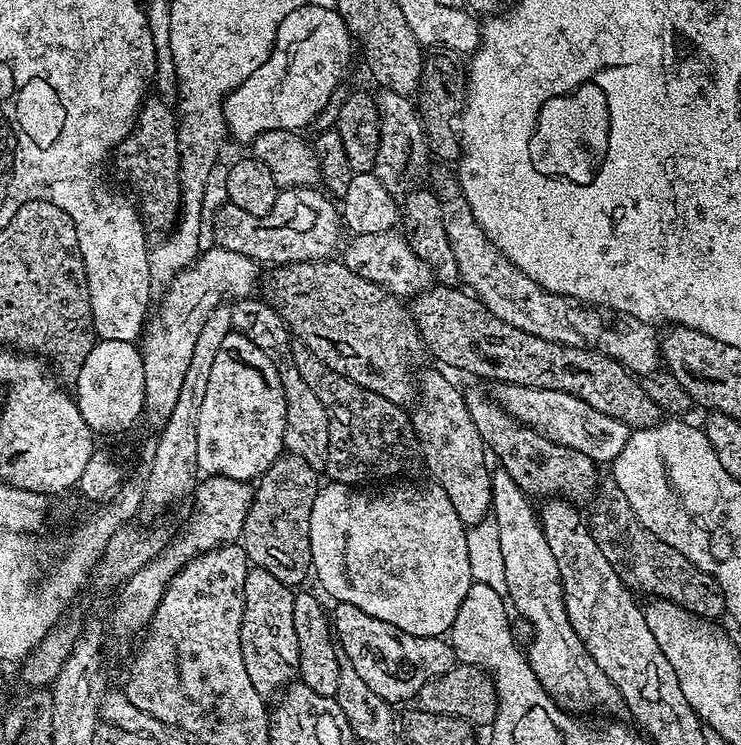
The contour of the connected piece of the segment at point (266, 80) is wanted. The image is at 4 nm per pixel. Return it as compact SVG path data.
M304 8L304 12L291 12L280 27L280 39L276 41L276 56L240 88L240 92L224 98L224 127L227 135L241 140L244 146L251 145L258 134L266 130L304 130L311 125L319 111L326 106L331 94L341 87L340 79L352 60L354 37L349 32L346 22L341 16L332 16L332 12L324 12L324 8Z

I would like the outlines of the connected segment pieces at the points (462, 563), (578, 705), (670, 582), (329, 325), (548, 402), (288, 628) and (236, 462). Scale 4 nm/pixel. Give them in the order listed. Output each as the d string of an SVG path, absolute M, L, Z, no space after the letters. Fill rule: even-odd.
M328 482L321 487L320 492L314 498L314 510L310 510L310 550L312 551L312 572L320 579L320 584L324 587L325 597L333 596L333 601L358 606L370 618L378 618L382 622L390 622L398 630L402 630L411 636L439 636L451 633L454 618L458 618L458 606L462 606L462 598L466 598L466 590L474 582L472 576L472 556L468 553L468 532L469 529L458 518L458 513L454 511L454 505L450 498L446 498L446 490L438 486L435 482L428 484L396 484L400 482L388 482L377 492L371 492L368 486L353 486L351 484L338 484Z
M497 467L492 472L490 520L496 523L496 544L504 567L502 588L514 612L516 607L515 615L532 627L532 638L526 644L528 664L561 708L573 714L592 712L595 708L612 712L621 707L620 692L614 682L598 670L598 662L594 662L578 634L574 634L574 626L570 626L558 562L554 562L554 554L550 554L550 546L546 546L539 515L531 503L528 493L520 489L504 468Z
M605 478L605 480L599 481L590 501L590 507L592 509L586 512L586 523L590 534L594 538L594 542L598 542L598 550L602 550L606 562L610 562L610 566L614 566L614 574L618 574L618 578L622 578L626 587L637 593L649 592L648 596L657 600L669 600L707 621L712 622L717 619L715 616L723 617L725 615L724 595L720 592L718 582L710 574L703 572L701 568L695 568L681 552L659 540L646 526L642 526L640 519L636 517L630 506L630 502L626 502L622 490L618 490L615 480Z
M336 258L311 260L310 262L298 262L297 264L281 264L273 267L269 272L272 273L269 274L268 281L264 284L264 292L262 292L263 299L267 300L268 303L276 309L277 314L284 319L285 328L288 329L289 333L291 333L295 339L296 336L300 339L297 341L299 341L303 347L310 349L322 363L326 366L330 366L330 370L342 374L342 378L346 378L366 390L374 390L374 394L382 394L382 398L386 398L390 402L401 406L408 406L417 399L418 367L416 368L416 359L419 358L420 352L422 356L422 341L416 329L416 323L412 318L409 305L405 303L401 297L395 296L392 292L388 291L388 289L378 286L374 282L366 282L366 278L354 274L354 270L350 270L343 262Z
M496 384L493 389L490 392L493 401L507 416L550 438L550 442L558 442L562 446L570 446L570 450L586 454L586 458L595 460L597 465L604 466L616 460L618 454L622 454L622 446L626 446L630 435L628 427L618 422L618 418L610 418L610 414L602 414L594 410L594 406L586 406L586 402L582 398L574 398L574 394L513 384Z
M255 566L249 567L246 574L240 637L242 662L246 662L246 674L250 674L250 682L254 682L254 690L258 690L260 696L275 697L297 679L300 659L298 633L294 631L293 589L278 582L274 574Z
M242 333L226 334L198 410L197 469L204 476L255 481L285 451L285 426L286 398L276 360Z

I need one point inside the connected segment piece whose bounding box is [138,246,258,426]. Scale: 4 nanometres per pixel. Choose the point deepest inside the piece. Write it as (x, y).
(167, 343)

